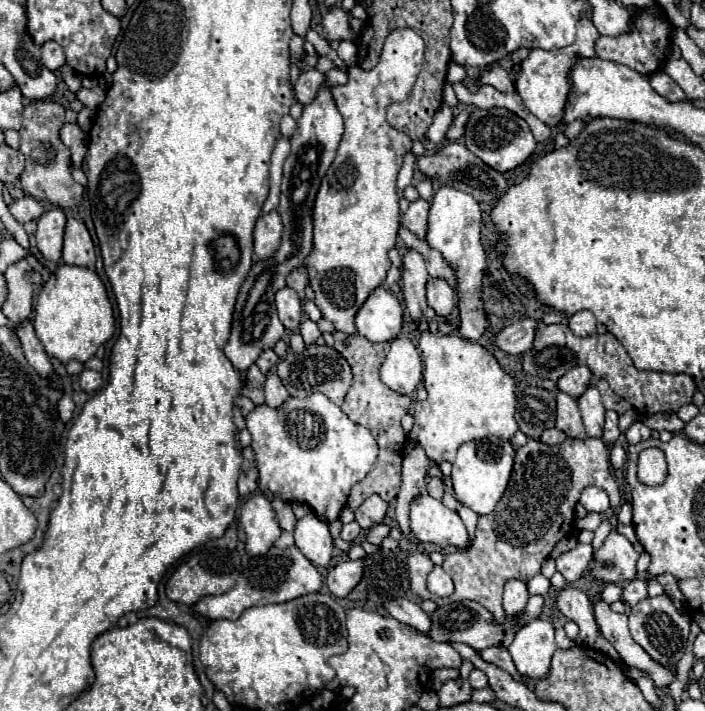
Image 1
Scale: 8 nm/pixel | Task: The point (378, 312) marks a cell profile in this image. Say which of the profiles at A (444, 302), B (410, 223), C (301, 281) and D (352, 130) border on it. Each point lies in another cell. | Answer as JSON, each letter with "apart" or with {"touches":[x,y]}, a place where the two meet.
{"A":"apart","B":"apart","C":"apart","D":{"touches":[360,307]}}

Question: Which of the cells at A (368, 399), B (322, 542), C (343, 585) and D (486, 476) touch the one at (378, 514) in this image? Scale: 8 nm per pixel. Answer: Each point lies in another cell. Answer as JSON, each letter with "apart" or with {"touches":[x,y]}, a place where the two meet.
{"A":{"touches":[370,496]},"B":"apart","C":"apart","D":"apart"}

